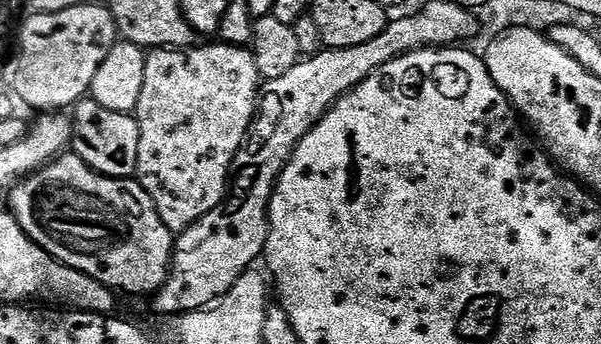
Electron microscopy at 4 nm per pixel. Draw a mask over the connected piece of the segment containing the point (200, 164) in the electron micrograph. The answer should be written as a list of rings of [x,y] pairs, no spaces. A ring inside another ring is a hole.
[[[241,43],[201,44],[187,49],[152,50],[145,58],[143,91],[135,110],[141,132],[135,180],[143,186],[147,195],[151,195],[163,223],[174,235],[182,233],[188,225],[225,200],[235,162],[251,133],[249,124],[252,121],[254,124],[258,116],[259,94],[263,89],[263,78],[252,48]]]

